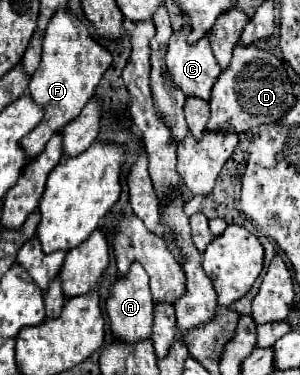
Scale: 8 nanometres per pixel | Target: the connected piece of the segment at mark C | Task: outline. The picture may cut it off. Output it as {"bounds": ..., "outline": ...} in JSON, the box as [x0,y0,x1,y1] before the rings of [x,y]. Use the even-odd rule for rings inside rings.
{"bounds":[165,27,221,99],"outline":[[[183,27],[183,29],[179,29],[175,33],[175,37],[169,39],[169,47],[167,47],[167,53],[165,53],[165,71],[167,71],[169,79],[171,79],[171,83],[177,89],[181,89],[185,93],[185,97],[209,99],[211,89],[213,89],[221,69],[219,69],[219,65],[215,65],[211,45],[209,45],[207,37],[203,37],[195,45],[189,45],[187,35],[189,35],[189,27]]]}

